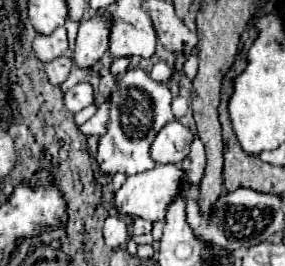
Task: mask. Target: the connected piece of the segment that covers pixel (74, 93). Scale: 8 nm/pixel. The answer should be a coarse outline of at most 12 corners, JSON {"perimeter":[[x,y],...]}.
{"perimeter":[[79,83],[65,93],[67,111],[79,113],[93,103],[93,87]]}

